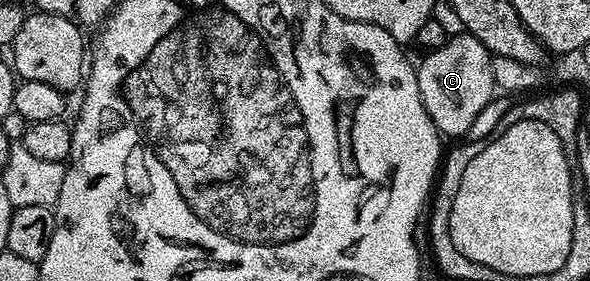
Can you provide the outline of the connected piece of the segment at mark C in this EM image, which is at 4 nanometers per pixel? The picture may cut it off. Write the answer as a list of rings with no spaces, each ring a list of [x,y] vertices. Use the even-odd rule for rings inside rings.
[[[458,31],[439,49],[429,50],[422,62],[417,62],[420,99],[443,138],[462,139],[478,121],[486,104],[496,94],[493,79],[494,57],[471,33]]]

